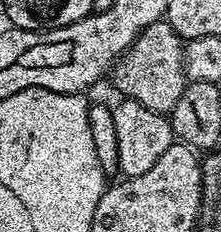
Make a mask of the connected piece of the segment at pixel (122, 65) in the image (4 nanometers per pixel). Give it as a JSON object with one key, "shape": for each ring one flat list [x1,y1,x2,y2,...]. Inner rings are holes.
{"shape":[[167,20,150,24,150,28,136,37,131,48,116,63,115,74,116,86,124,98,134,100,159,114,171,115,174,104,178,104,186,85,184,42]]}

